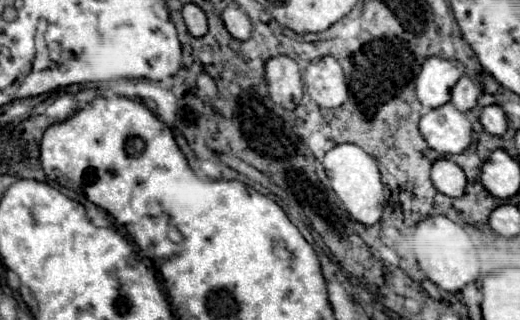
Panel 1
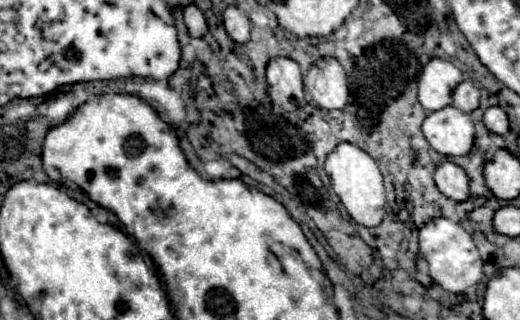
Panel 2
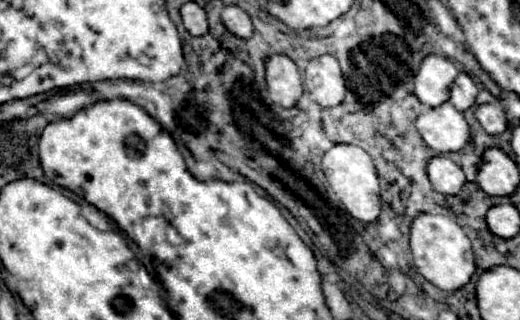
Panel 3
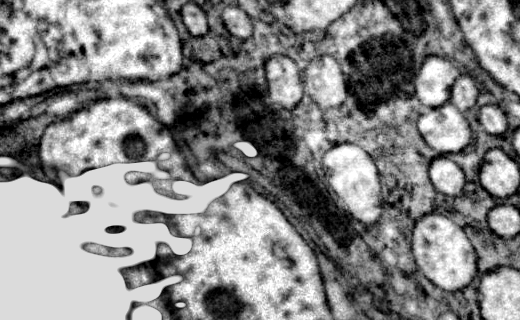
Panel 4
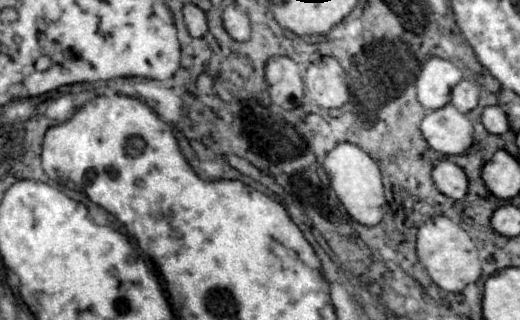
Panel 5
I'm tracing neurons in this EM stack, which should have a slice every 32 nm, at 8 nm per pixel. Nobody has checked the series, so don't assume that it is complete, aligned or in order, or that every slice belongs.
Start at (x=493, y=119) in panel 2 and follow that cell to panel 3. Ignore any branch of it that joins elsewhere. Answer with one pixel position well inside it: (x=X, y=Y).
(x=491, y=117)

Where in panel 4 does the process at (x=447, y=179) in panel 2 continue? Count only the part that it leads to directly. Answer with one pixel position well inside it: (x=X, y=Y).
(x=448, y=179)

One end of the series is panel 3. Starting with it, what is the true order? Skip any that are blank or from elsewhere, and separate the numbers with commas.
3, 4, 1, 5, 2

